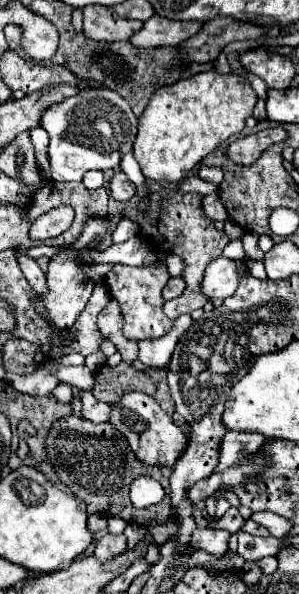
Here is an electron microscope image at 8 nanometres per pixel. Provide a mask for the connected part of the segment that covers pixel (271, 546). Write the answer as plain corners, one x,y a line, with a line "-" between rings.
237,533
239,547
237,553
243,555
247,561
257,561
267,555
277,555
281,549
281,541
277,537
255,537
251,533

